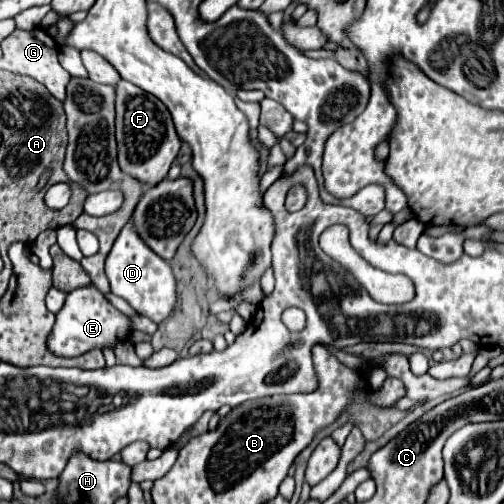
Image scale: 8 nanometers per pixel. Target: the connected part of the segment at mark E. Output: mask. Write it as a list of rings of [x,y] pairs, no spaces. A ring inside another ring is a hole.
[[[93,285],[83,287],[79,291],[67,293],[67,301],[63,309],[57,313],[55,325],[47,337],[47,349],[57,357],[79,357],[89,349],[105,349],[127,341],[131,337],[131,319],[117,311],[103,293],[99,293]]]

